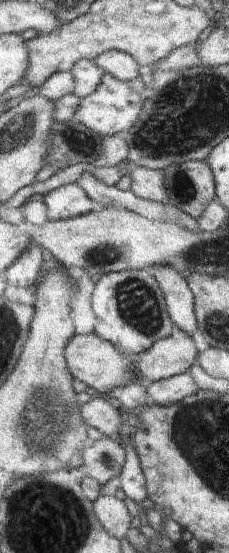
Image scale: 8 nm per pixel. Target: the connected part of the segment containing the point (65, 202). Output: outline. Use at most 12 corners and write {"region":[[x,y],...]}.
{"region":[[76,182],[49,191],[43,200],[50,221],[93,209]]}

